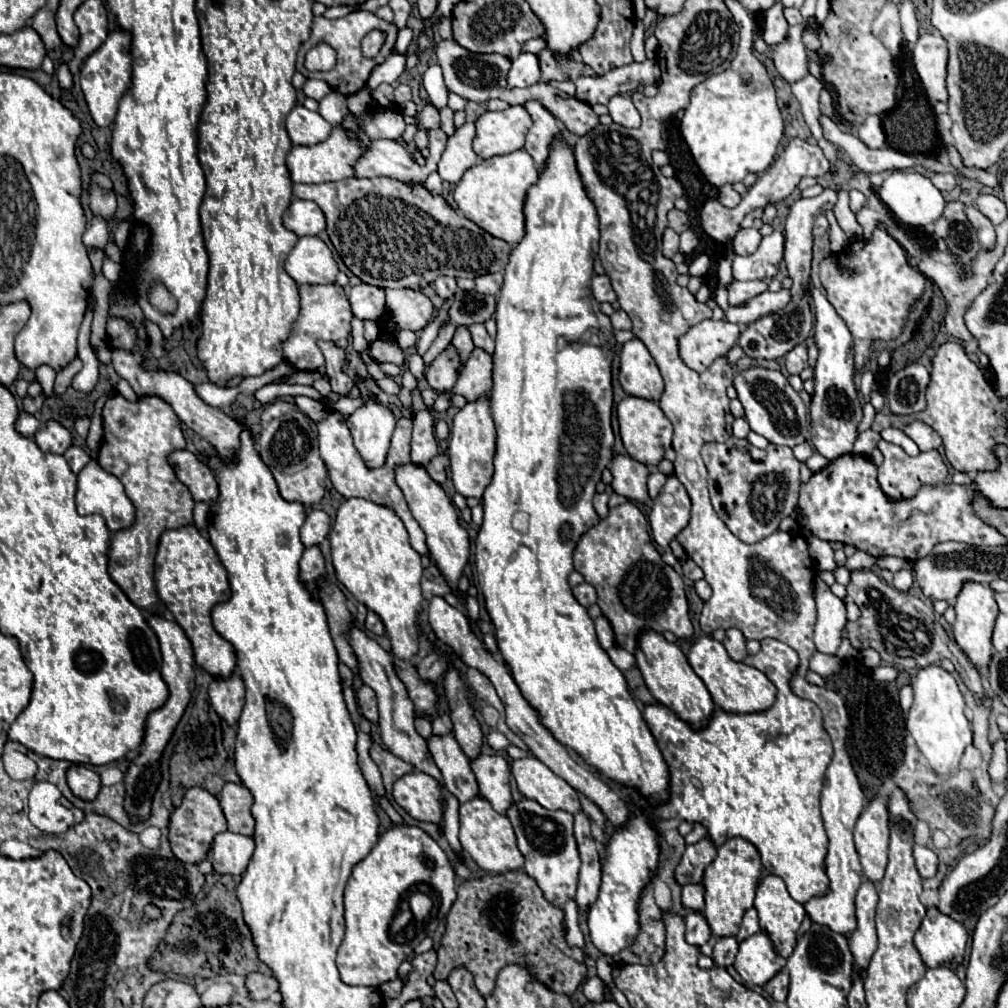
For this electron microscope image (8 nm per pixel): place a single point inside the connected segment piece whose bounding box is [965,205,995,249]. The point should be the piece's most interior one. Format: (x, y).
(984, 227)

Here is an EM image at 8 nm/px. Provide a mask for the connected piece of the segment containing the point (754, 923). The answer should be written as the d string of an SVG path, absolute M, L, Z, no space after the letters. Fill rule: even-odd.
M751 907L751 909L745 913L745 917L743 917L743 923L741 923L741 929L739 929L739 933L737 933L737 939L743 941L743 939L747 939L747 937L751 937L751 935L755 935L755 933L759 933L759 931L761 931L761 927L759 927L757 909Z

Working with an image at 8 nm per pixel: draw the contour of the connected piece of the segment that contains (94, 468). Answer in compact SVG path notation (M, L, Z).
M91 461L79 475L77 475L77 511L79 515L87 515L87 513L99 513L109 531L123 531L125 527L133 527L133 519L135 519L135 507L129 501L129 497L125 495L125 489L121 485L121 481L117 477L113 477L111 473L103 471L97 461Z

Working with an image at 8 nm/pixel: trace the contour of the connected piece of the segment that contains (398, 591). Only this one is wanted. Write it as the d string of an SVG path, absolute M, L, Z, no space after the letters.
M345 499L337 509L329 541L337 579L357 601L361 601L367 609L375 611L383 619L385 629L391 637L393 655L407 663L407 669L397 673L407 685L409 697L415 703L415 713L435 713L437 693L433 691L433 685L421 681L417 669L409 663L409 659L417 653L419 627L415 619L423 609L423 595L419 585L423 567L419 553L409 545L409 535L399 515L387 505L379 505L367 499Z

